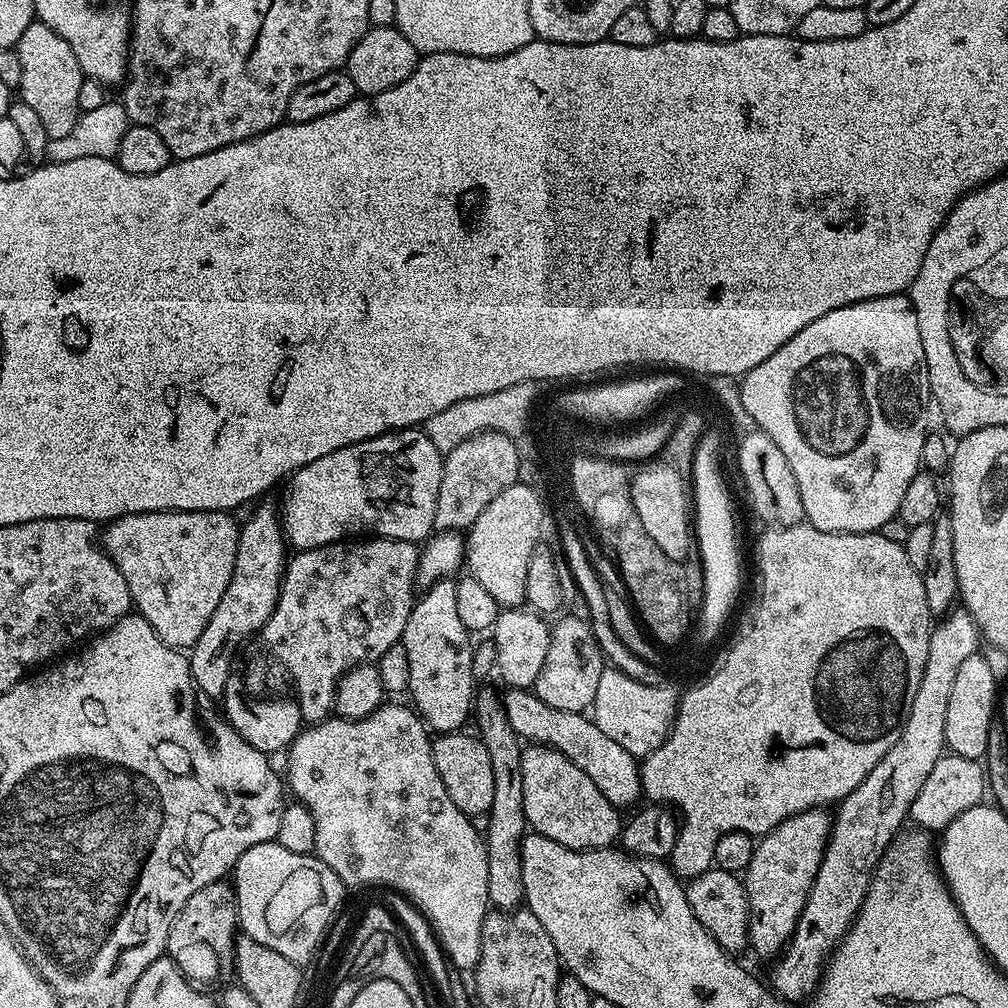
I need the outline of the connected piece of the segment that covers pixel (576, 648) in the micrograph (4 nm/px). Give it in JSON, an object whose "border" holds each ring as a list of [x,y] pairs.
{"border":[[[561,615],[557,624],[551,625],[550,650],[546,652],[546,662],[538,674],[534,691],[546,706],[554,710],[587,713],[592,707],[597,693],[598,678],[601,677],[606,661],[587,619]]]}

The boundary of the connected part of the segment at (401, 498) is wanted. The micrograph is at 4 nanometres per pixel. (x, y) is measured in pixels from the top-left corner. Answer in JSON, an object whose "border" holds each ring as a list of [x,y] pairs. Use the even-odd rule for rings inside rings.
{"border":[[[419,427],[384,432],[378,438],[334,450],[334,454],[326,454],[326,458],[302,466],[287,481],[284,501],[278,504],[284,539],[296,550],[321,548],[359,537],[365,528],[368,531],[365,533],[385,540],[427,541],[436,526],[434,510],[438,506],[438,486],[442,486],[443,469],[444,456]]]}

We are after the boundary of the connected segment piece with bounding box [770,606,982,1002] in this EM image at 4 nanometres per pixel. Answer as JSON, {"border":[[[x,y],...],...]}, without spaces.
{"border":[[[963,606],[953,607],[933,627],[922,682],[918,682],[906,726],[896,745],[885,754],[882,762],[878,762],[862,786],[840,802],[840,813],[835,813],[822,866],[818,866],[818,874],[814,878],[814,886],[810,886],[798,926],[782,955],[773,963],[777,964],[772,968],[770,988],[780,999],[795,1002],[807,992],[815,993],[819,989],[830,957],[852,930],[852,923],[860,913],[881,858],[893,847],[896,831],[903,826],[904,820],[906,824],[909,819],[914,798],[918,798],[918,790],[922,790],[930,770],[934,770],[934,762],[945,755],[946,709],[954,677],[966,658],[981,651],[980,644],[980,627]]]}

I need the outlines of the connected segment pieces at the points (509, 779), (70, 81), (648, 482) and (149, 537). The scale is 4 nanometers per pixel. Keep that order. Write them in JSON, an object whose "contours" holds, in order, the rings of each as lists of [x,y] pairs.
{"contours":[[[[481,689],[474,702],[474,718],[479,736],[490,754],[494,773],[494,799],[487,813],[487,894],[489,903],[498,910],[510,912],[523,903],[520,844],[526,834],[527,820],[522,806],[522,748],[505,718],[503,701],[490,690]]],[[[34,22],[22,30],[22,38],[17,42],[14,51],[22,58],[22,82],[18,89],[19,99],[26,102],[42,118],[42,126],[49,140],[63,138],[74,130],[74,122],[81,111],[78,106],[78,86],[86,79],[74,58],[74,50],[50,26]]],[[[637,467],[636,477],[630,480],[630,495],[640,526],[653,544],[670,558],[684,561],[694,540],[694,512],[690,507],[690,492],[680,492],[676,472],[672,472],[672,468]]],[[[143,512],[142,514],[130,514],[111,521],[108,528],[102,532],[102,547],[108,556],[116,563],[118,570],[122,570],[122,578],[126,578],[126,584],[130,586],[130,594],[135,611],[154,626],[158,638],[168,648],[177,650],[190,650],[198,642],[202,630],[206,630],[206,622],[210,622],[210,614],[222,602],[222,594],[226,594],[226,586],[230,586],[230,578],[234,574],[234,558],[240,541],[240,524],[232,521],[233,517],[227,512]]]]}

